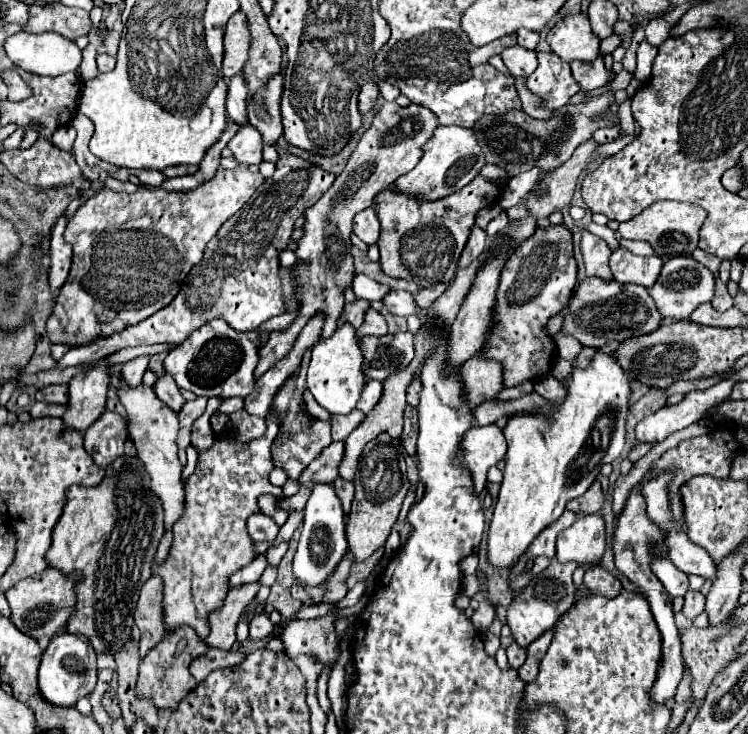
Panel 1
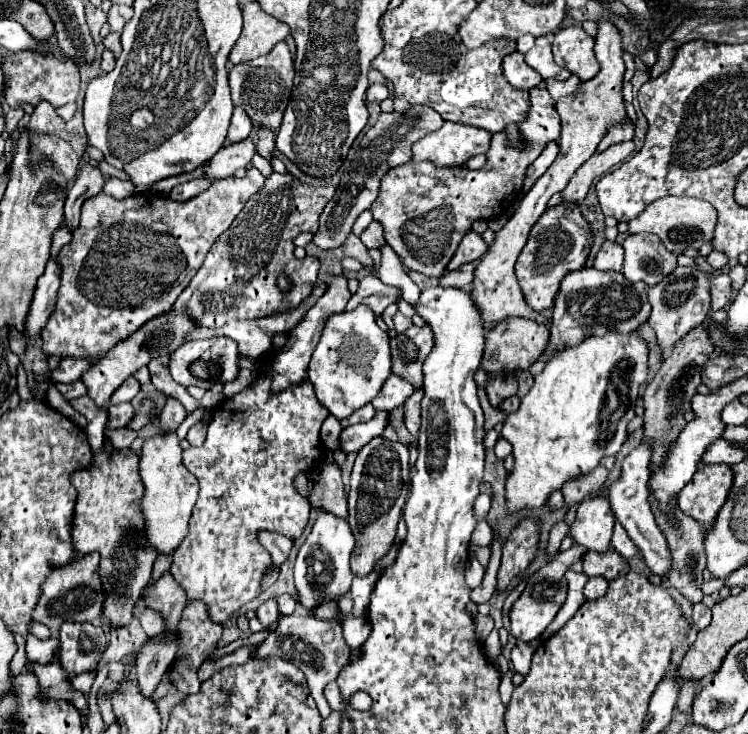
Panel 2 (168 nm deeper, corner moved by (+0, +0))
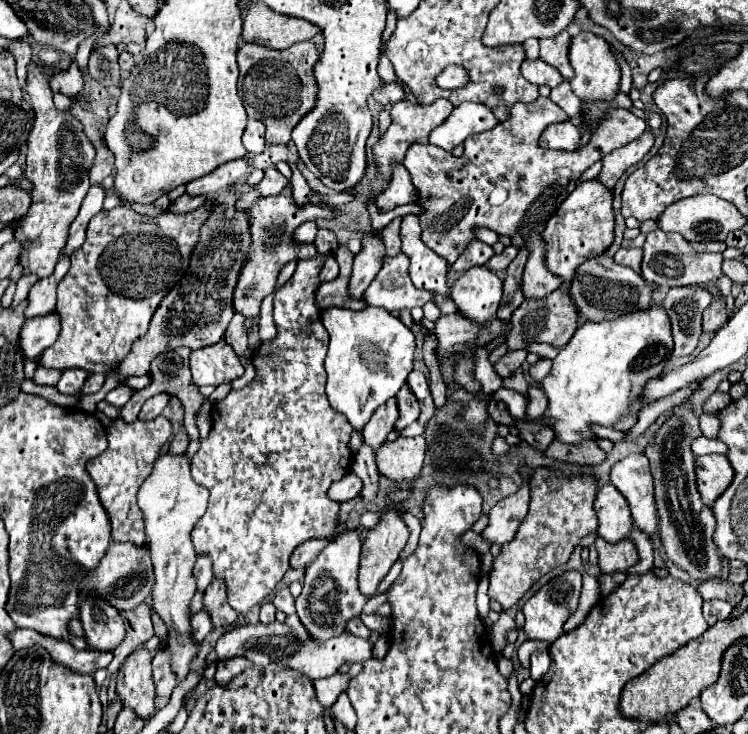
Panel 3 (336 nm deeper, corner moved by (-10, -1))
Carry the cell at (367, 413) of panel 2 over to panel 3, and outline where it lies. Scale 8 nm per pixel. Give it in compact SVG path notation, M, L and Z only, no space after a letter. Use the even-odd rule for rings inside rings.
M388 399L376 413L372 415L363 429L364 442L373 450L377 450L386 441L388 433L394 431L394 423L400 417L396 399Z

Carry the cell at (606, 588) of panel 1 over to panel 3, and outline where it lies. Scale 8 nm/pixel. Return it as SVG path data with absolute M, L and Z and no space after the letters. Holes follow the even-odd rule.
M596 537L594 545L598 549L602 573L614 573L614 571L626 573L634 563L638 563L638 553L636 553L636 547L630 537L618 541L618 543L608 543L608 541Z

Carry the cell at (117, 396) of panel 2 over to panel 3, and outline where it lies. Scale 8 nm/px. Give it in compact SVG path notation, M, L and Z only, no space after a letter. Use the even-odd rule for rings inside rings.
M120 385L120 387L116 387L116 389L112 389L108 395L106 395L106 403L110 403L110 405L116 405L116 407L122 407L124 403L128 403L128 399L132 397L132 389L128 389L128 387L124 387L124 385Z

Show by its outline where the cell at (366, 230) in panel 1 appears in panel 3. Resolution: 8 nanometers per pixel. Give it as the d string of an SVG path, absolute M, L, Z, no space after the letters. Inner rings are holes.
M400 217L390 221L388 227L384 227L382 237L384 237L384 243L386 243L386 253L390 257L398 255L400 253Z

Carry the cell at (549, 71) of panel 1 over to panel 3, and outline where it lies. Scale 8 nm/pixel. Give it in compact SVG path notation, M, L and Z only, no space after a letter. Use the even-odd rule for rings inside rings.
M562 31L556 37L550 39L540 39L540 59L556 67L564 79L572 79L574 71L568 61L568 47L570 47L570 33Z

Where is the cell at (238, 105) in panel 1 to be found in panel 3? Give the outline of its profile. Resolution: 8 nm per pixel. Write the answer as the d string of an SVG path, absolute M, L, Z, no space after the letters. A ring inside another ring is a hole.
M248 121L246 125L246 131L244 131L244 147L250 151L250 153L262 153L264 151L264 123L260 121Z

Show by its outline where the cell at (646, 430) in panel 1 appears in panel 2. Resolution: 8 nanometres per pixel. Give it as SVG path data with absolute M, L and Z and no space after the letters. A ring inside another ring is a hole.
M642 442L638 448L634 448L622 462L622 474L620 478L610 486L610 506L616 514L616 520L626 528L628 536L632 538L632 542L638 546L646 566L650 568L652 574L660 576L660 578L668 578L670 576L670 550L666 546L666 538L662 534L662 530L658 530L658 524L654 520L654 514L650 510L650 502L648 502L648 490L646 490L646 480L650 476L650 444Z

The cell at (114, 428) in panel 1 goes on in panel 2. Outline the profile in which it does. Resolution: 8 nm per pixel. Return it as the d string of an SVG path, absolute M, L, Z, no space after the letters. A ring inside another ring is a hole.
M108 404L106 406L106 412L108 412L108 422L106 422L106 428L110 430L118 430L118 428L126 428L132 414L134 414L134 408L132 404Z

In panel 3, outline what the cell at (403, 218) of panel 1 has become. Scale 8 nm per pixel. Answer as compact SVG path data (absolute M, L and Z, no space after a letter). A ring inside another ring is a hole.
M538 97L532 103L516 103L510 111L510 117L498 123L494 129L468 137L464 141L462 157L454 157L452 153L432 143L414 143L404 157L404 167L410 171L412 183L420 191L420 203L424 207L424 213L420 215L420 225L424 231L422 241L452 265L474 239L476 227L488 227L508 237L514 237L520 231L526 247L530 250L524 268L524 295L542 299L556 291L562 285L562 279L558 275L552 275L544 267L542 233L546 221L560 207L560 203L556 201L560 189L568 187L572 179L578 181L592 163L602 159L606 153L638 139L646 129L644 119L636 117L632 111L616 109L608 111L608 119L600 123L596 135L590 135L590 141L584 147L578 147L576 151L540 149L538 139L546 125L564 119L568 117L564 115L564 111L560 111L560 107L556 107L556 103ZM548 187L554 187L554 193L532 217L531 222L520 229L526 212Z

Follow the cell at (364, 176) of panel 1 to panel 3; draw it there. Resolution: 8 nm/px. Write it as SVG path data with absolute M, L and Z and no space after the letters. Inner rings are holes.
M402 99L400 103L396 103L390 111L392 115L392 125L388 127L388 131L384 133L384 137L380 137L380 141L374 145L374 157L376 157L376 163L378 163L378 171L382 173L380 179L372 185L372 197L378 197L382 189L386 189L386 181L390 179L392 175L392 169L390 165L394 161L402 161L408 147L412 143L428 143L428 135L434 127L438 127L440 123L444 123L444 119L448 119L448 115L452 113L454 105L448 101L448 99L436 99L434 103L430 105L420 105L420 103L410 103L408 99Z

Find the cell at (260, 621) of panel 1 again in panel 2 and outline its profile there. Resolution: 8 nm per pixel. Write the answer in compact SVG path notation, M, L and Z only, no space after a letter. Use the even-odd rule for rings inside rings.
M268 600L264 602L258 610L256 610L256 616L260 620L262 626L272 626L278 618L278 606L276 606L276 600Z

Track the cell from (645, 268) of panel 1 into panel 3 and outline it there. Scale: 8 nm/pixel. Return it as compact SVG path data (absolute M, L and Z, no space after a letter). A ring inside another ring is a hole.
M660 229L646 235L642 277L648 283L660 287L684 287L692 283L708 283L722 277L722 253L690 253L690 243L676 233L664 233Z

